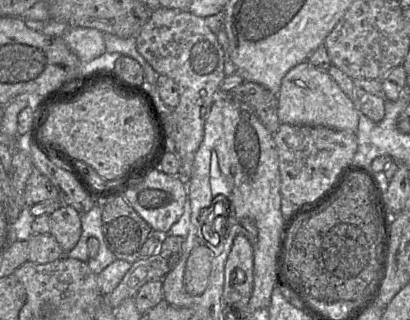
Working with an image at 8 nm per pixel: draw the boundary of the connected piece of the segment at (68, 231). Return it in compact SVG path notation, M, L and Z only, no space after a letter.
M62 205L50 214L50 234L59 243L64 253L76 246L81 232L81 214L72 206Z

